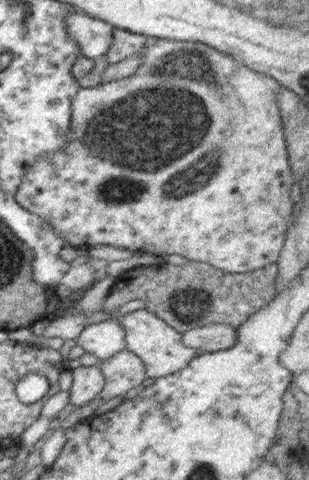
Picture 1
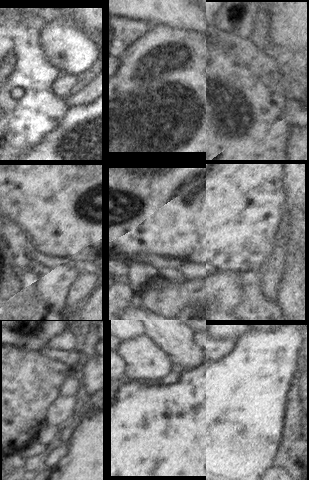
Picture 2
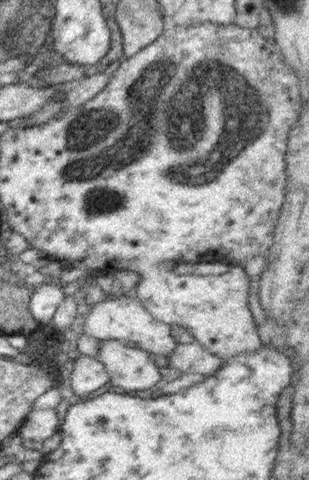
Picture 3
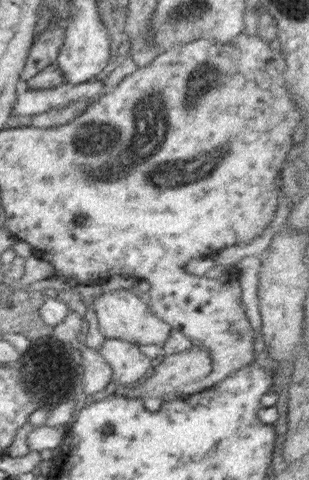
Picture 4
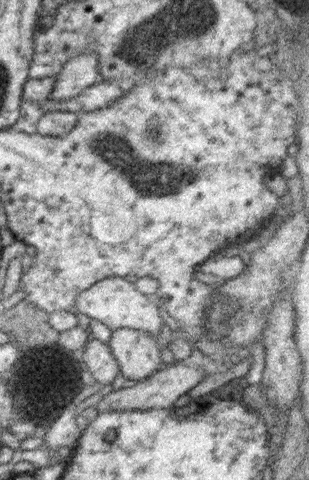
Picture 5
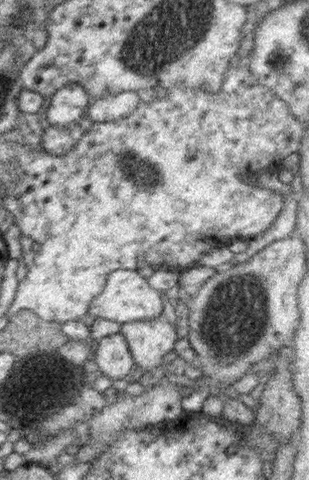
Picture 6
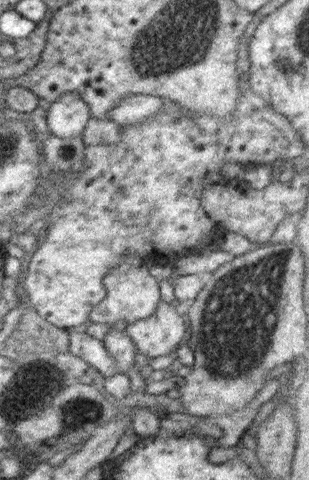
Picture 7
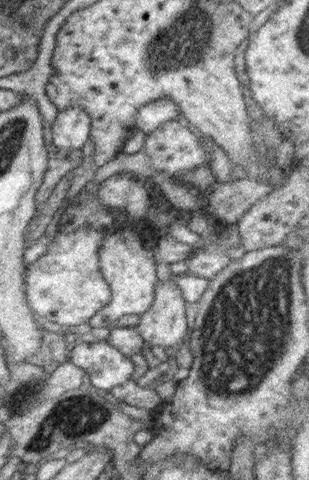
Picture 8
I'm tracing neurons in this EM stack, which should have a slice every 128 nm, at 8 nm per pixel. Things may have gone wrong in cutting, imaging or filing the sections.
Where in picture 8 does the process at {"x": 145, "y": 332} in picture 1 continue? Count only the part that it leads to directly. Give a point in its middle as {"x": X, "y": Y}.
{"x": 127, "y": 261}

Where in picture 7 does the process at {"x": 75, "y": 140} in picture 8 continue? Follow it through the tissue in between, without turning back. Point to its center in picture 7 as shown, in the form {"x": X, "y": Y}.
{"x": 68, "y": 116}

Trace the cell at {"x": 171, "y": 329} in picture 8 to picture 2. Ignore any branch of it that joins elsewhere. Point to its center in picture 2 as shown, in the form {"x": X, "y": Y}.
{"x": 145, "y": 359}

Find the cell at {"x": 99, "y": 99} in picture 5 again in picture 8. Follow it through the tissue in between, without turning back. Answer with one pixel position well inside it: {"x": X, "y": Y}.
{"x": 148, "y": 118}

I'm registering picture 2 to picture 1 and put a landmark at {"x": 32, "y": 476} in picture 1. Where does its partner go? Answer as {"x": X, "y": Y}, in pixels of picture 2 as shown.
{"x": 42, "y": 472}

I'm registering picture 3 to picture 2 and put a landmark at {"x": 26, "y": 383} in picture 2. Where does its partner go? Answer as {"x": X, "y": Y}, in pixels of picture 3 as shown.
{"x": 10, "y": 384}

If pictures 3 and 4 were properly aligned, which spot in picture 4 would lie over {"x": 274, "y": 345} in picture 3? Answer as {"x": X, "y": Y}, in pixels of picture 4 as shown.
{"x": 274, "y": 341}

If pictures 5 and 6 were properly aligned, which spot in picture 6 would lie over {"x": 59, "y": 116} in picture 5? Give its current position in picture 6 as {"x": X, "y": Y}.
{"x": 59, "y": 121}

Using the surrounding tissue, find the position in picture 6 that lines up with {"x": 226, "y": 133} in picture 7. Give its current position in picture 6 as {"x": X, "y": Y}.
{"x": 223, "y": 133}

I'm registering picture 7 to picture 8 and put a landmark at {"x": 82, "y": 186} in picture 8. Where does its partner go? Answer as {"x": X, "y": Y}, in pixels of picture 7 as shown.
{"x": 82, "y": 186}

